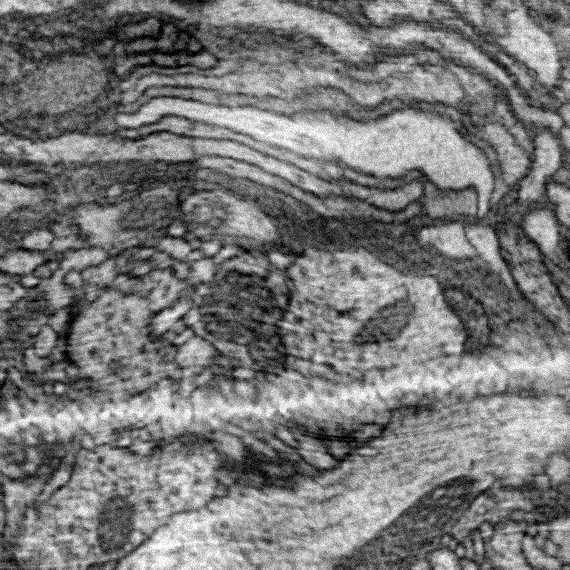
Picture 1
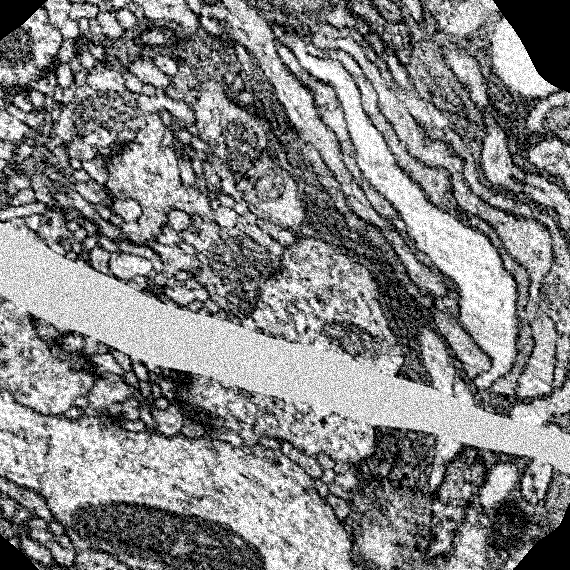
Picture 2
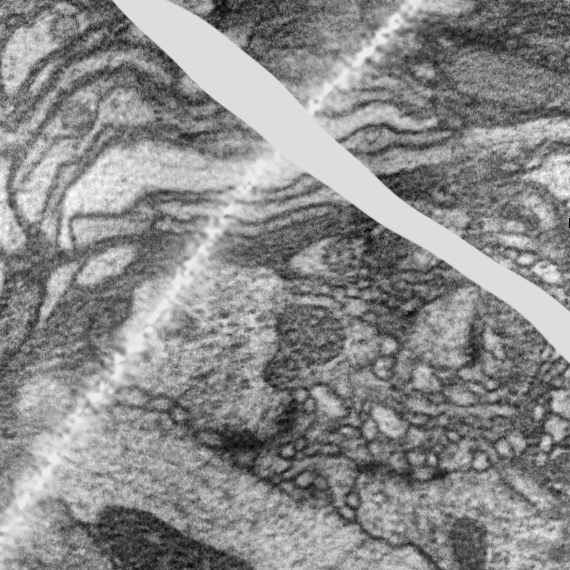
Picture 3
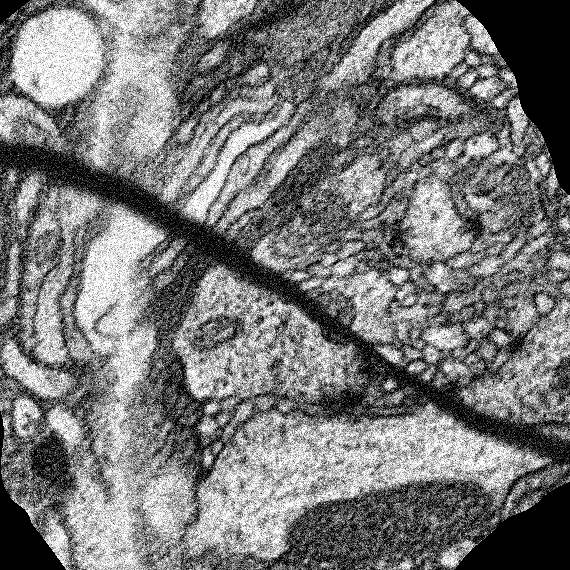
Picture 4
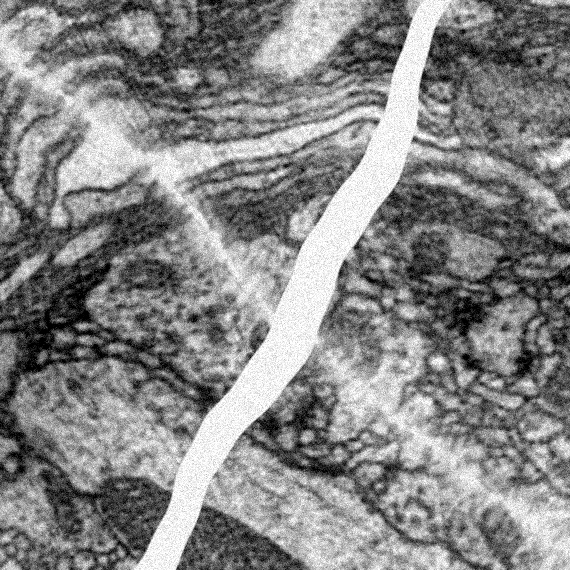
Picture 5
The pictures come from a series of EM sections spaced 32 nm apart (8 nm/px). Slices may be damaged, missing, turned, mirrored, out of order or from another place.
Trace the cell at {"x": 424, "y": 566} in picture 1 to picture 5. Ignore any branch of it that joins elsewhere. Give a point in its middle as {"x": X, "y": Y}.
{"x": 123, "y": 569}

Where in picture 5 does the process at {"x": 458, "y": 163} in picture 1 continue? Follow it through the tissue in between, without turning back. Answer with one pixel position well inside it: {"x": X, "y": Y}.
{"x": 105, "y": 158}

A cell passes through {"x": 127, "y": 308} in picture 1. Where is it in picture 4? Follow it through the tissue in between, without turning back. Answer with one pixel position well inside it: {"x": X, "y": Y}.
{"x": 432, "y": 231}

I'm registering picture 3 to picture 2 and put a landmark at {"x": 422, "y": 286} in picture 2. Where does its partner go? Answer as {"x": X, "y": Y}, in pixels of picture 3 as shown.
{"x": 170, "y": 216}

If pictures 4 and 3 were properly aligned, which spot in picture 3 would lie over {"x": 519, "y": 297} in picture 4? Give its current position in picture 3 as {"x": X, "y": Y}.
{"x": 465, "y": 440}

